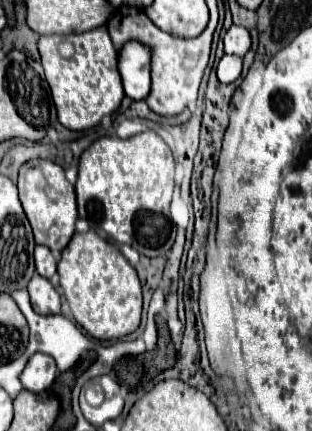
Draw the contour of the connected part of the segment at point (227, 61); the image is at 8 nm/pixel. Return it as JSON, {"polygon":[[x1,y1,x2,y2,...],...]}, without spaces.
{"polygon":[[224,55,218,63,218,79,222,83,232,83,240,77,242,73,242,57,232,57,232,55]]}

